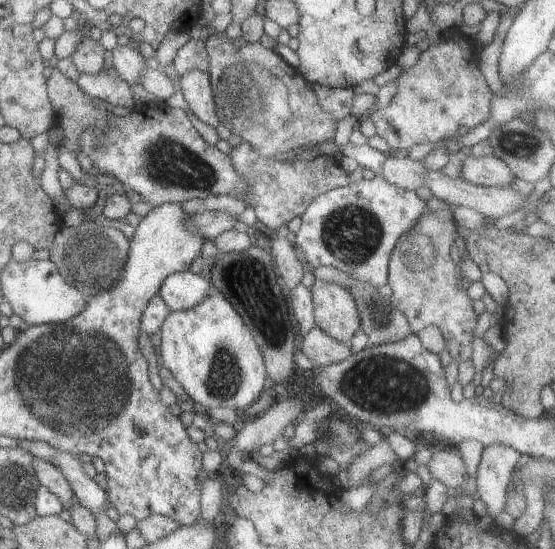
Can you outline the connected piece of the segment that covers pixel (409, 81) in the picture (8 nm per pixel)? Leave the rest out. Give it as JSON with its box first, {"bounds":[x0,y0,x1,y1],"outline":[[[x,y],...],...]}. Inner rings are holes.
{"bounds":[368,38,492,153],"outline":[[[457,38],[457,40],[444,40],[441,39],[441,42],[437,42],[437,44],[429,43],[428,47],[423,49],[417,58],[415,64],[402,68],[399,76],[394,79],[395,86],[397,86],[397,92],[395,92],[395,96],[391,98],[389,104],[387,106],[383,106],[383,108],[372,110],[368,116],[375,126],[375,134],[381,138],[381,140],[385,140],[387,146],[391,151],[395,153],[401,148],[401,150],[407,150],[416,144],[425,144],[430,143],[434,144],[439,142],[439,140],[444,139],[456,139],[460,136],[457,133],[459,130],[459,126],[465,126],[465,128],[475,128],[477,124],[481,124],[487,116],[489,116],[489,102],[491,102],[492,93],[489,91],[487,84],[481,75],[479,69],[477,69],[477,53],[473,50],[472,43],[468,40],[461,40],[461,38]]]}

